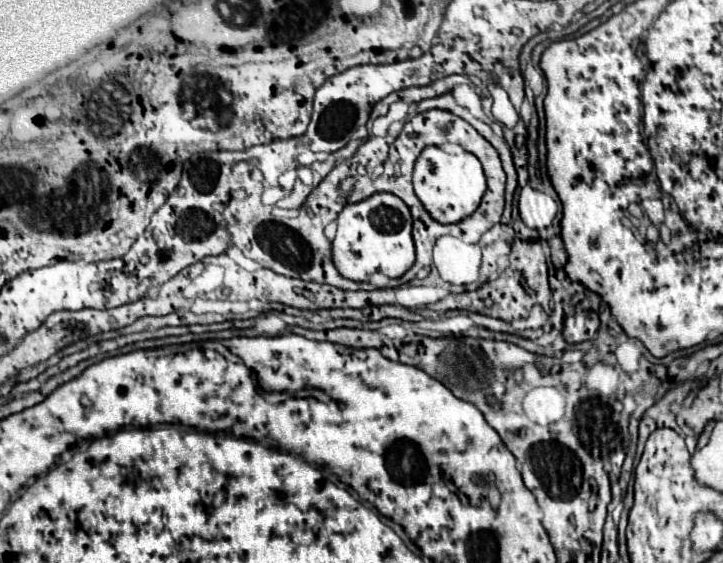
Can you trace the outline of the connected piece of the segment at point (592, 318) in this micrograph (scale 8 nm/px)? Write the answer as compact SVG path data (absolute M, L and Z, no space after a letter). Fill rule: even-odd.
M581 310L573 316L567 316L563 336L569 344L593 340L599 330L599 316L593 310Z

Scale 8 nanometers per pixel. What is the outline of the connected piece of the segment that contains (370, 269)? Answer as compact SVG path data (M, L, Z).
M373 194L371 198L347 204L337 216L337 236L333 240L333 264L337 272L355 282L365 282L373 272L389 278L403 276L415 262L411 222L405 220L405 204L393 194Z

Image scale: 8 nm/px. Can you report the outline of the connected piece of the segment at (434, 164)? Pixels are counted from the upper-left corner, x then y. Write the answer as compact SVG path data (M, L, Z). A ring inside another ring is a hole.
M427 146L415 162L413 186L425 210L437 222L451 224L451 222L463 220L465 216L473 214L479 208L481 198L487 190L487 180L483 174L483 164L475 154L465 150L459 154L449 154L439 146Z

